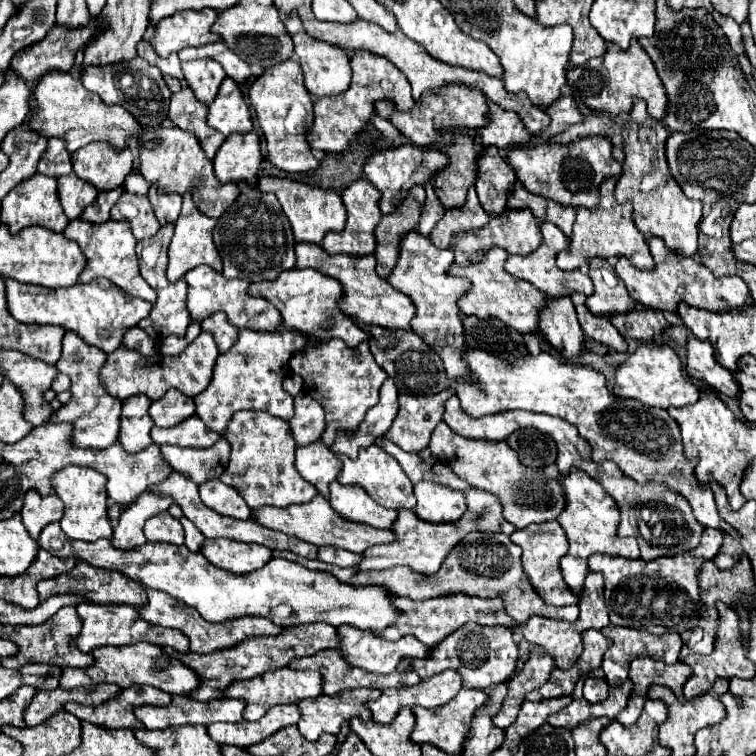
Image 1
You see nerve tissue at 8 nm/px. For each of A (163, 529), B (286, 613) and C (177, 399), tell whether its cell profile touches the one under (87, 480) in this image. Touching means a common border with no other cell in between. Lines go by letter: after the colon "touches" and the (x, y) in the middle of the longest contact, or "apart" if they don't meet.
A: apart
B: touches (80, 539)
C: apart

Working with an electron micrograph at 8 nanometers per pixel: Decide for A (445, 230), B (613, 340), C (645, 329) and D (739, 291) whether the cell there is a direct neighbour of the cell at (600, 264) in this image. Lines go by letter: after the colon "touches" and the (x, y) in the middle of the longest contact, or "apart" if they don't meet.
A: apart
B: touches (591, 311)
C: touches (624, 312)
D: touches (625, 286)

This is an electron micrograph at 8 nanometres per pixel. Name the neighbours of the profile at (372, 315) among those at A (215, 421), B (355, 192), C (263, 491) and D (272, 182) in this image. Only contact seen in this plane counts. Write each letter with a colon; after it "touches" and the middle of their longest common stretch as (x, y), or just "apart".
A: touches (334, 279)
B: touches (345, 253)
C: apart
D: touches (308, 241)

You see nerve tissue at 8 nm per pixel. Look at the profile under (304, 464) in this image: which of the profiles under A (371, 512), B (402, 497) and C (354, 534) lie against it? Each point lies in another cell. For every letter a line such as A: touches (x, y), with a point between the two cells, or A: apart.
A: touches (329, 488)
B: touches (341, 466)
C: touches (322, 495)

